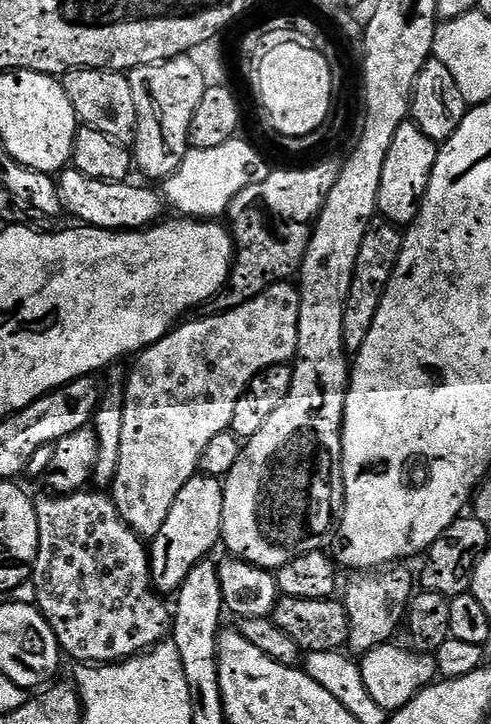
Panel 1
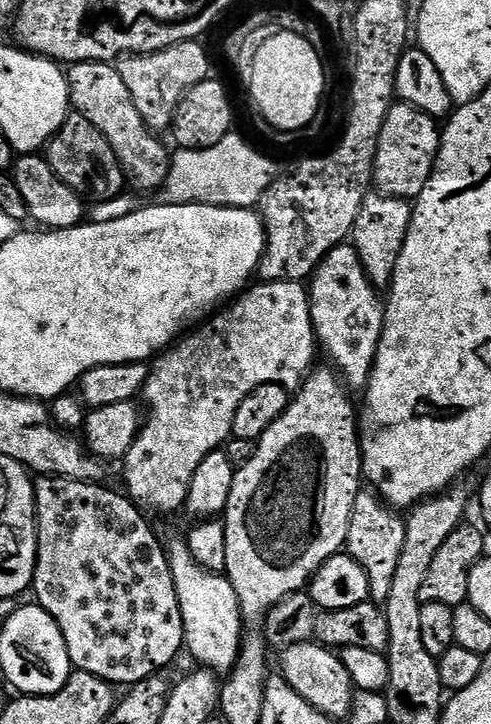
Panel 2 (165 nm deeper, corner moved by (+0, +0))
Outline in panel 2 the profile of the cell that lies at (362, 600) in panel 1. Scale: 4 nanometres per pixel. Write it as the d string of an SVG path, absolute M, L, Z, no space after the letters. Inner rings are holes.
M362 490L357 494L354 498L354 510L350 514L347 555L353 556L358 566L366 570L371 603L381 606L390 598L390 585L398 571L398 558L402 558L402 542L406 542L405 521L401 517L399 520L395 515L399 516L372 490Z

